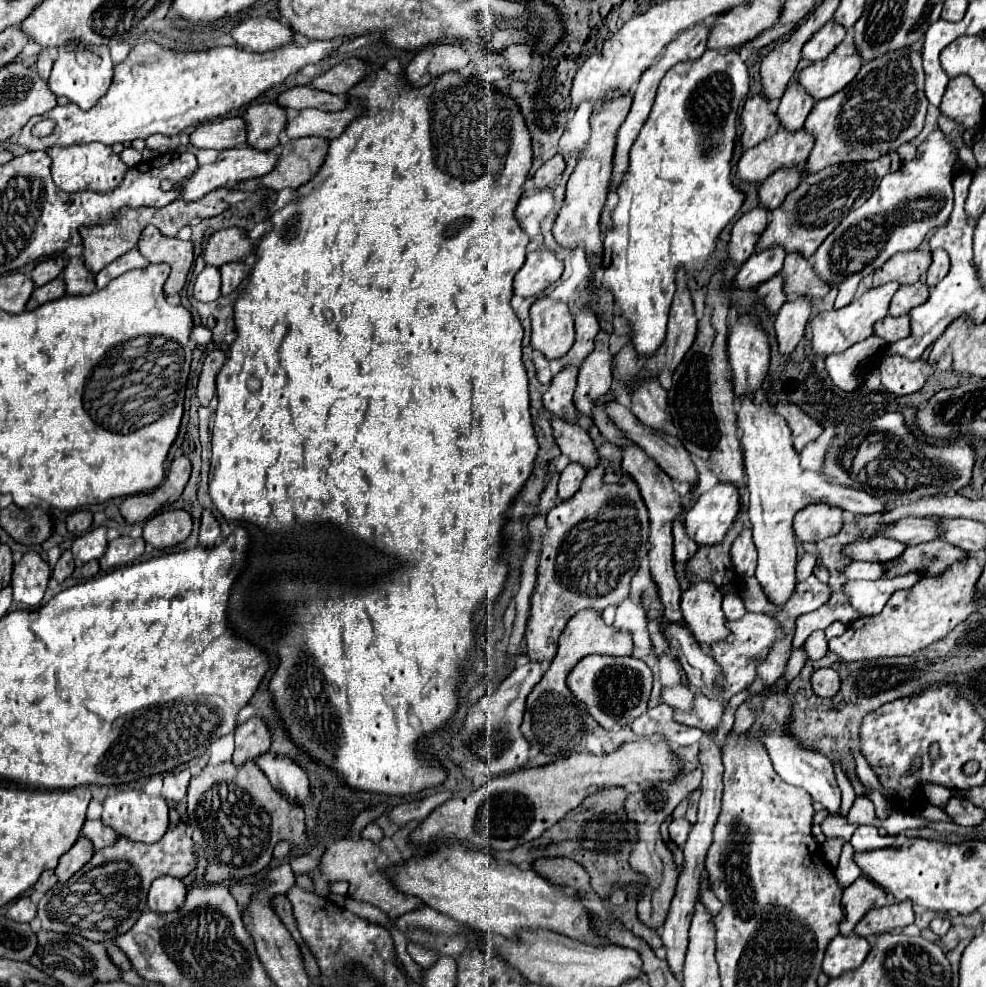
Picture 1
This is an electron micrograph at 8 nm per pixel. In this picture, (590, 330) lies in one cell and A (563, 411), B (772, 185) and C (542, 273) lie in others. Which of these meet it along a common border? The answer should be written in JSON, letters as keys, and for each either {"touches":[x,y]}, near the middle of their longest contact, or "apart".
{"A":{"touches":[571,365]},"B":"apart","C":"apart"}

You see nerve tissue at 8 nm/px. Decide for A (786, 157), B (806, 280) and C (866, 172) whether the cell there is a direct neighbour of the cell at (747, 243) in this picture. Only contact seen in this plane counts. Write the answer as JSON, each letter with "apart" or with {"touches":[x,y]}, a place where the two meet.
{"A":"apart","B":"apart","C":{"touches":[763,231]}}

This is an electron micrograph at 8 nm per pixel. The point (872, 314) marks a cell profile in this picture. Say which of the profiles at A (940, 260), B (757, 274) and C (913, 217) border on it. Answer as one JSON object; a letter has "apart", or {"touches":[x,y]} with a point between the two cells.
{"A":"apart","B":"apart","C":{"touches":[847,304]}}

